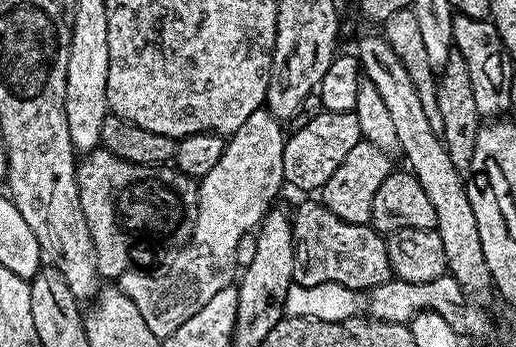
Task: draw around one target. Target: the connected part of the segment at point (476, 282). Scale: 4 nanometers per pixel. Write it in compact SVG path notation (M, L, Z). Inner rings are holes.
M381 33L365 36L359 43L357 54L362 74L369 81L373 81L373 85L377 85L377 94L381 97L383 104L387 106L389 118L392 119L395 132L397 132L399 151L407 158L406 166L411 174L417 177L417 181L421 181L421 189L425 189L433 209L437 212L435 230L439 232L441 241L445 244L448 272L468 293L479 293L475 291L490 288L492 286L491 274L489 265L485 265L485 253L481 253L481 233L477 233L477 217L473 217L473 205L469 205L467 184L464 176L453 165L440 132L435 131L433 125L429 125L429 116L426 115L425 108L421 105L421 97L413 85L413 77L409 77L405 65L401 65L401 57L397 57L397 53L393 53L393 45L389 45L389 41Z

